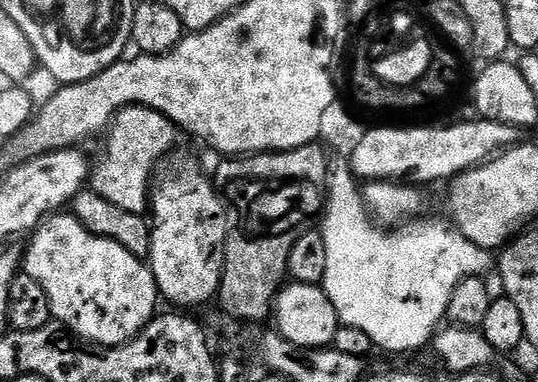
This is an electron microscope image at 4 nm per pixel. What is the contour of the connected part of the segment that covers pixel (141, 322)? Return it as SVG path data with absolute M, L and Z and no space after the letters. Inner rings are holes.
M54 213L32 232L33 240L23 251L24 274L35 277L51 301L53 319L68 327L78 339L99 347L121 347L130 343L158 314L159 292L152 271L123 245L99 237L79 225L72 213Z

